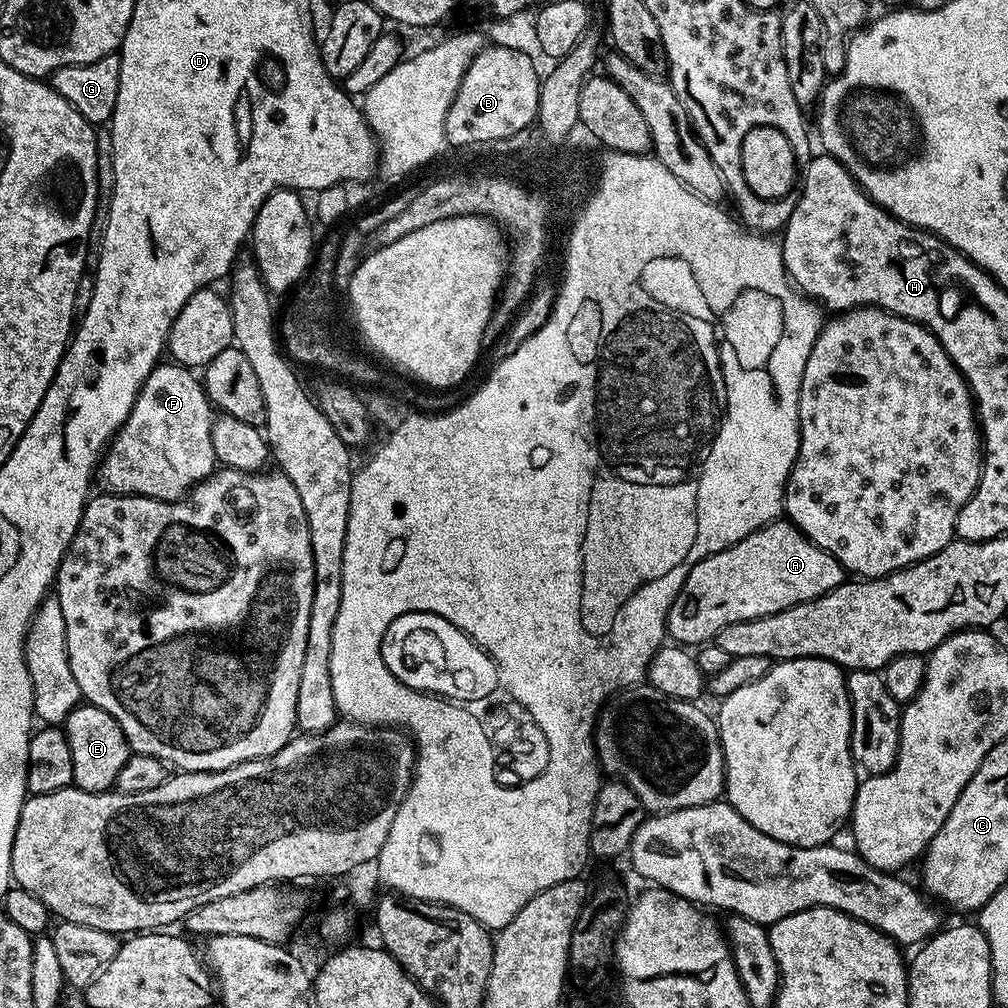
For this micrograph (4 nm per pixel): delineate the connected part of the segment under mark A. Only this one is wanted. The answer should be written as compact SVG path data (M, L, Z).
M777 518L772 523L754 530L754 534L742 538L734 546L702 558L702 562L692 567L690 574L682 582L682 590L678 590L670 606L666 632L677 645L703 646L715 641L721 628L734 622L746 622L778 614L790 606L813 600L834 590L839 584L845 583L845 580L846 573L840 561L835 560L829 552L822 550L814 542L810 542L810 538L801 534L787 519Z

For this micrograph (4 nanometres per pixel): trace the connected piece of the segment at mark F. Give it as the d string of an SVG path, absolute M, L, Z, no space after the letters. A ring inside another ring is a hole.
M175 362L164 363L157 363L156 369L140 387L140 393L126 422L116 431L116 436L98 465L99 479L104 479L104 484L108 487L105 489L109 493L145 496L155 500L179 500L217 471L214 442L210 438L214 408L208 399L208 393L204 391L204 385L193 369L183 368Z

